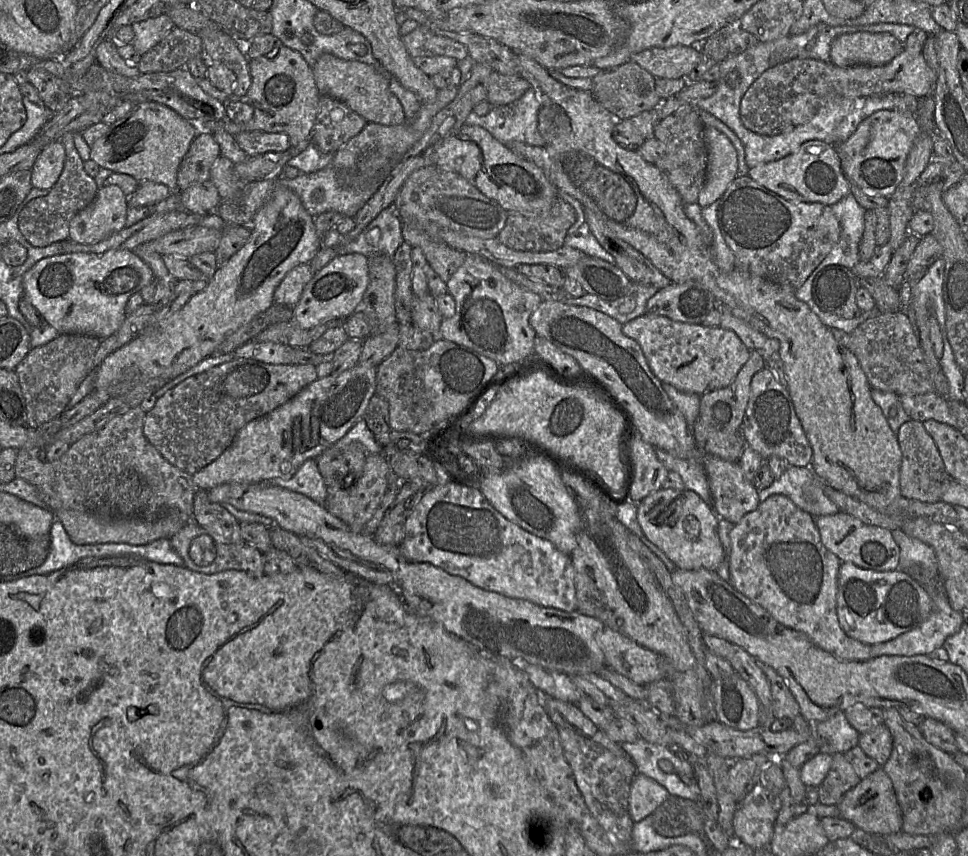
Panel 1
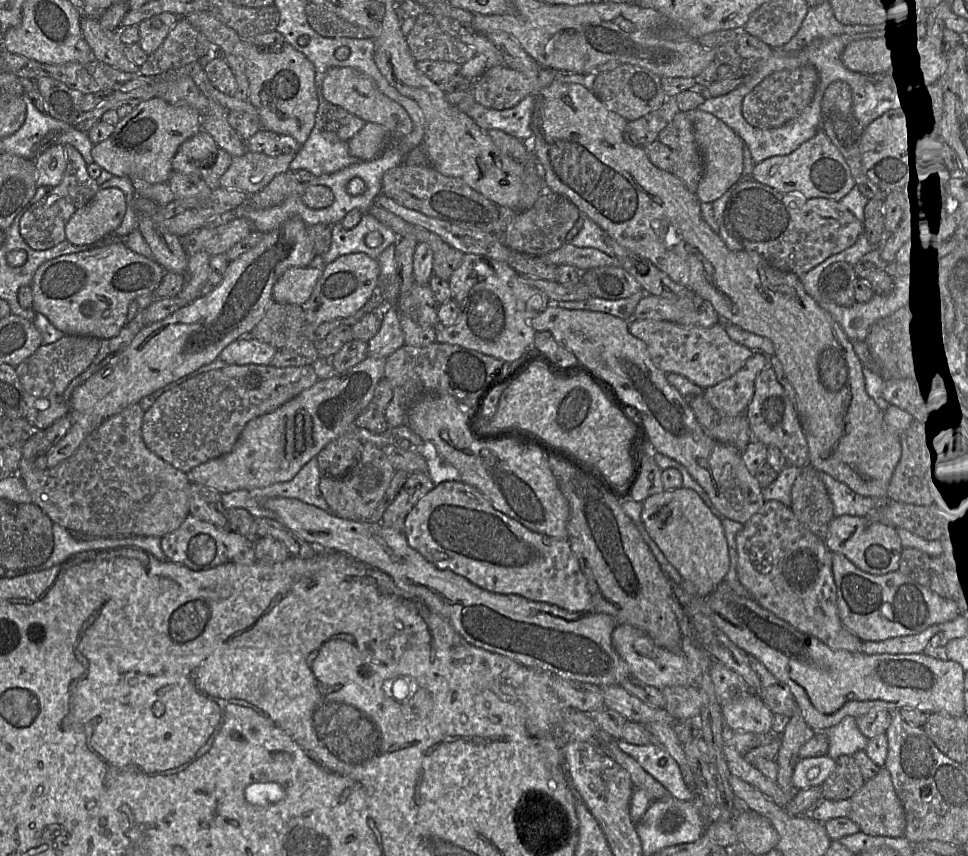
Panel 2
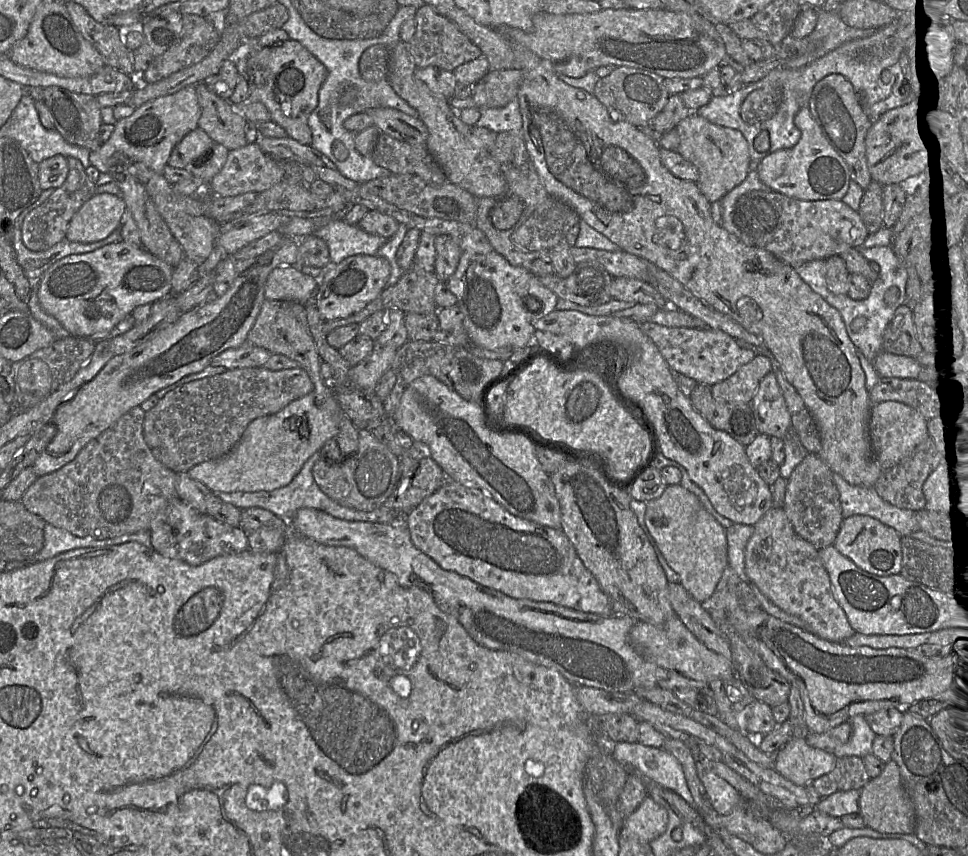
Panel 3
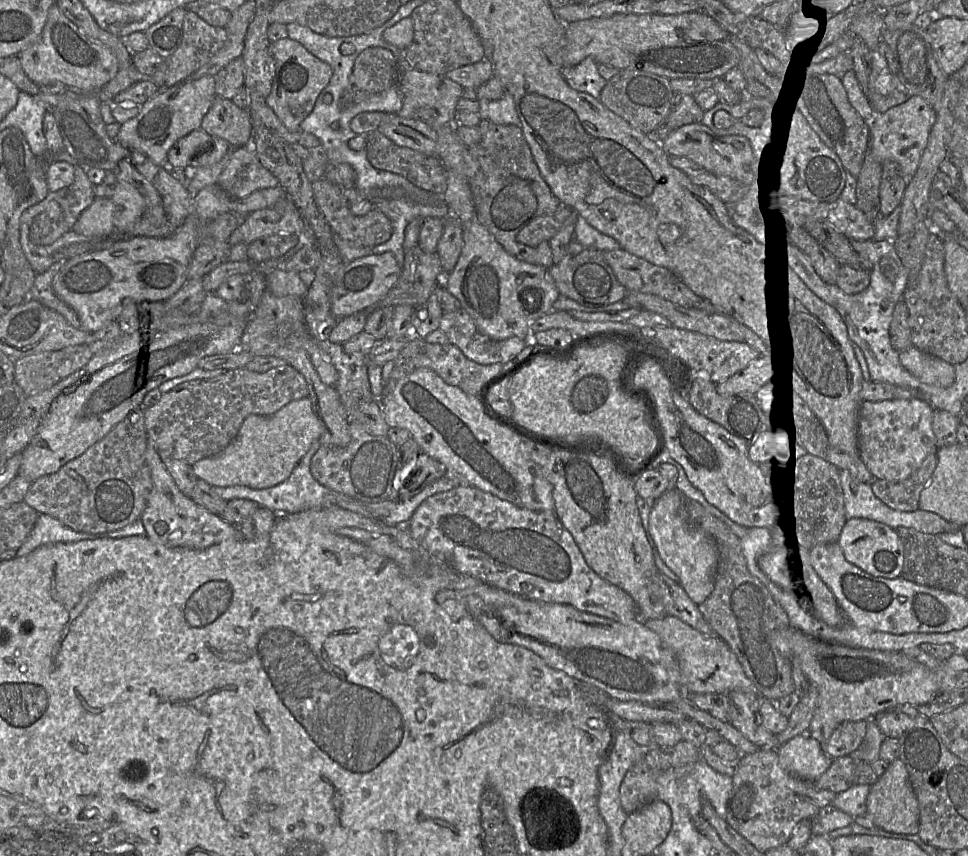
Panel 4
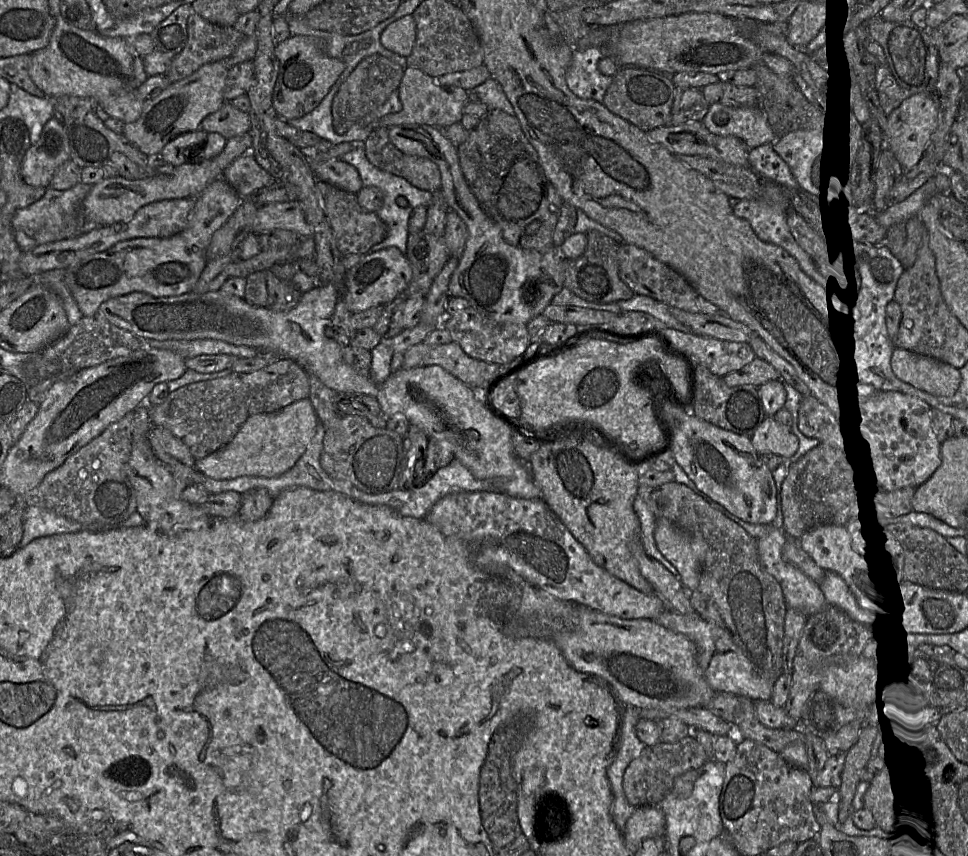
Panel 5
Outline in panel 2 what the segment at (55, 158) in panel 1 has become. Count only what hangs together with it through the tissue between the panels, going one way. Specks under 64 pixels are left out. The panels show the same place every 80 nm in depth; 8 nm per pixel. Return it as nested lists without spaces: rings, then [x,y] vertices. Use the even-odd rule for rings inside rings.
[[[59,143],[49,145],[40,151],[34,164],[37,186],[57,186],[63,178],[67,164],[64,146]]]

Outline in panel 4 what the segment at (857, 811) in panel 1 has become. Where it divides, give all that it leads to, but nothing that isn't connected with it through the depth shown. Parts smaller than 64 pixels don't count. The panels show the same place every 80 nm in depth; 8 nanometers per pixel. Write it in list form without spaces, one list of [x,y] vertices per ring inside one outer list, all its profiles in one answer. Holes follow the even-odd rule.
[[[898,758],[890,763],[888,769],[870,787],[866,812],[875,826],[891,833],[917,834],[920,825],[918,800],[912,789],[905,764]]]

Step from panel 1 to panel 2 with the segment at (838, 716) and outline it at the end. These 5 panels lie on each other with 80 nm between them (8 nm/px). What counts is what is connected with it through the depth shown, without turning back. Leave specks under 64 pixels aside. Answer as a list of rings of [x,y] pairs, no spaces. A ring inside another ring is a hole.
[[[846,716],[838,724],[828,728],[826,735],[829,741],[827,755],[833,759],[841,755],[853,755],[866,748],[868,738],[856,724],[856,717]]]

